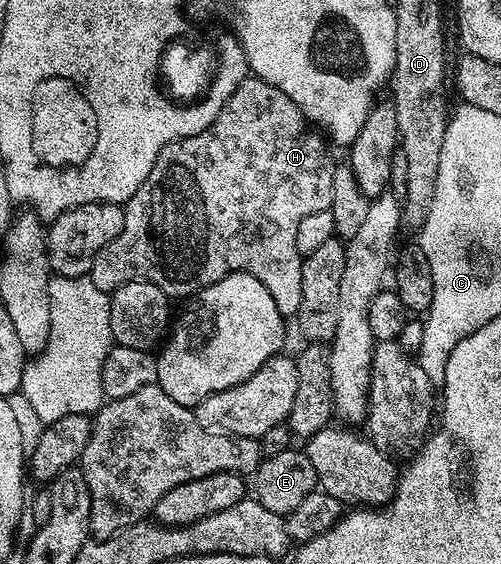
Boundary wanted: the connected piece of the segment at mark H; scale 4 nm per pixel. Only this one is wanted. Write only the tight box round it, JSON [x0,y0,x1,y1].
[88,78,336,318]

